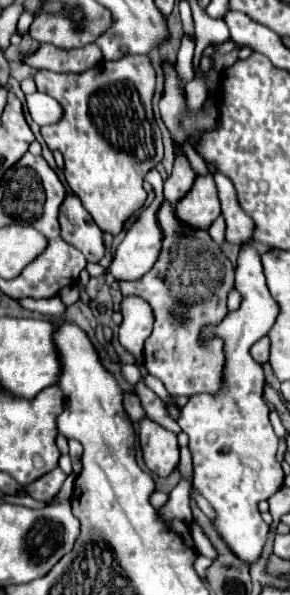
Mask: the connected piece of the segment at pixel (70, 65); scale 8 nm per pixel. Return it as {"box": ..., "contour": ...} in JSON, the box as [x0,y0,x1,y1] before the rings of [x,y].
{"box":[26,44,102,72],"contour":[[[40,44],[36,54],[32,54],[26,62],[36,70],[84,72],[102,62],[102,52],[98,52],[96,44],[88,44],[86,48],[76,48],[70,52],[54,48],[52,44]]]}

